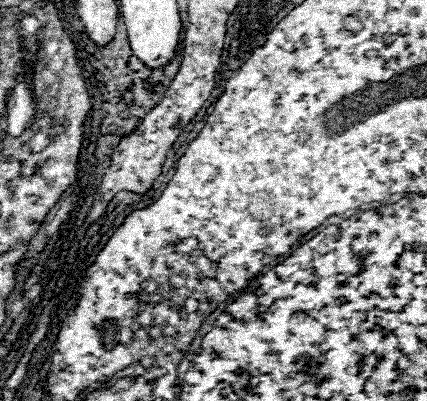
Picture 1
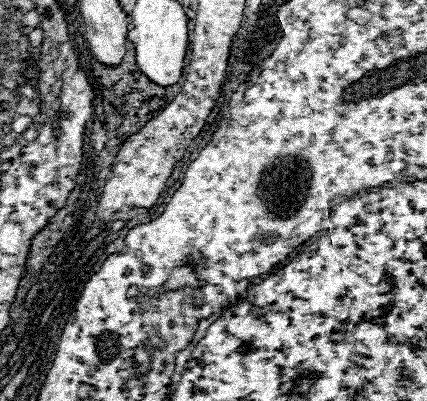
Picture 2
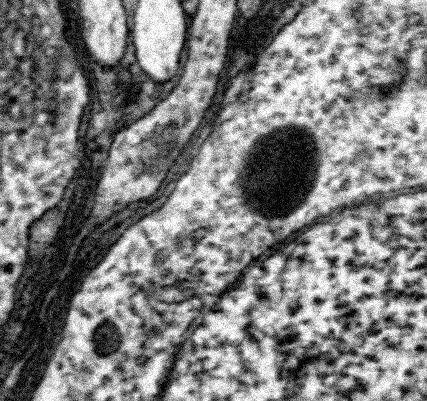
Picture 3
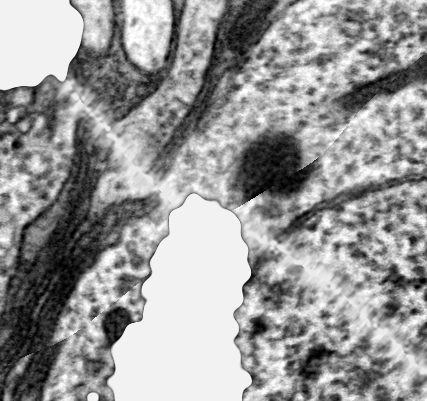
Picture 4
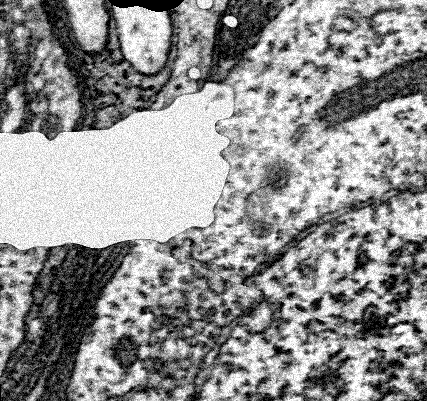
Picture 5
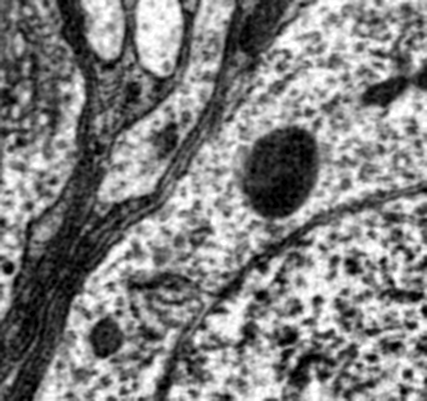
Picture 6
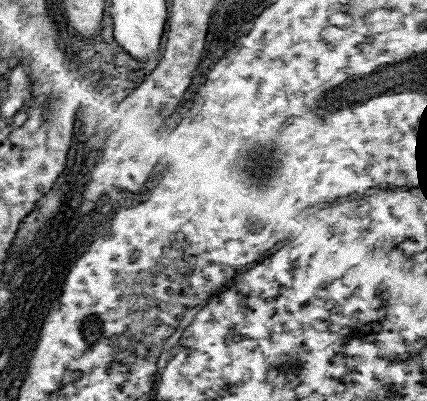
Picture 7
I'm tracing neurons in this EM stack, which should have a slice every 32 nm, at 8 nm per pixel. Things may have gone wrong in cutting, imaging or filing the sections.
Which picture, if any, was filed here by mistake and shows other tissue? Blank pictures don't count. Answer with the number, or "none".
none

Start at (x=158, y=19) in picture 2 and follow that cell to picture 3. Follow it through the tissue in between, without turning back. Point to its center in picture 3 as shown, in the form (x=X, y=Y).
(x=159, y=33)

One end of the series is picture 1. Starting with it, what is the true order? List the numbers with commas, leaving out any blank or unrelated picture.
1, 5, 7, 2, 4, 6, 3

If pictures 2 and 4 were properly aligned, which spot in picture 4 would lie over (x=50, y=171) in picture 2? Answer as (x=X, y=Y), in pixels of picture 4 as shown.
(x=43, y=161)

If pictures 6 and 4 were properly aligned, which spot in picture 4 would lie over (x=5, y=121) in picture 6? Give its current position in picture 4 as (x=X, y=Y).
(x=2, y=124)

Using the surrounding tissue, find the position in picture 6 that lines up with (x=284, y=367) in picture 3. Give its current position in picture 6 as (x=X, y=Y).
(x=284, y=367)

